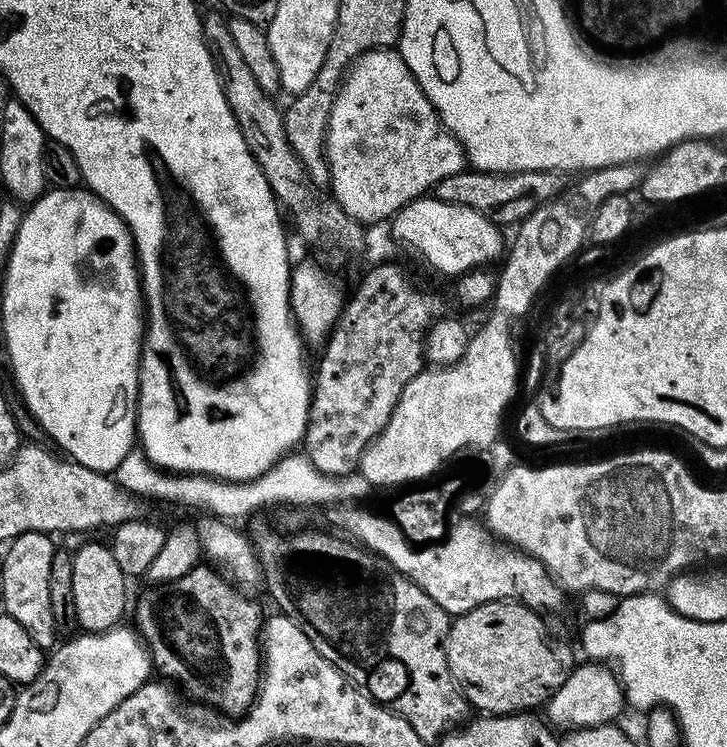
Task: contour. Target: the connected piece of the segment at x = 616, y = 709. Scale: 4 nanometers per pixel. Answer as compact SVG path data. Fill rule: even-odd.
M580 662L572 669L570 678L566 678L566 682L562 682L560 689L548 700L546 720L556 730L593 728L619 721L623 708L626 708L624 686L615 671L604 662Z

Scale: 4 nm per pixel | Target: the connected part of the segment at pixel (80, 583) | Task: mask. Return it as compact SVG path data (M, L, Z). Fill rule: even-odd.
M84 544L72 552L74 566L74 608L77 625L85 633L109 632L117 627L124 616L124 603L128 600L128 584L125 574L118 570L118 561L114 559L111 547L104 544Z

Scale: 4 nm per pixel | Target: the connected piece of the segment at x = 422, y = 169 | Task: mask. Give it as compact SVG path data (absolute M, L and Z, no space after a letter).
M395 47L364 52L348 69L332 97L324 154L328 158L332 199L362 226L376 224L379 220L391 221L411 200L421 199L427 188L428 191L435 189L442 178L450 178L466 168L464 148L440 121L430 98L426 98L422 86L418 86Z

